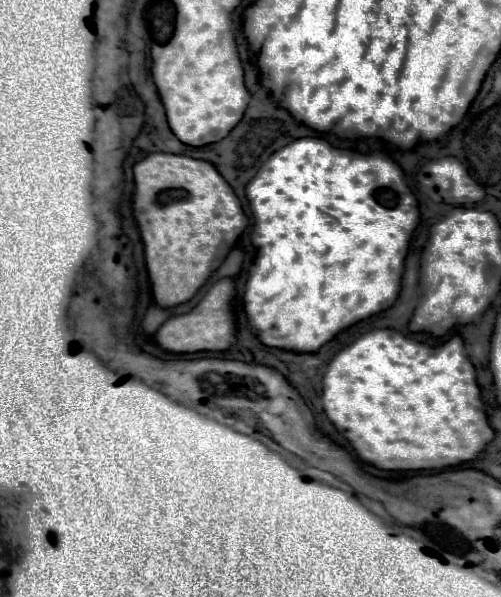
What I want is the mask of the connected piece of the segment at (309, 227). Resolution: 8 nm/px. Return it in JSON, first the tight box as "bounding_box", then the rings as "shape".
{"bounding_box":[244,138,420,352],"shape":[[[298,138],[290,142],[288,146],[276,150],[268,162],[260,168],[256,178],[246,186],[246,196],[250,200],[250,208],[254,214],[256,232],[252,232],[252,244],[258,248],[258,258],[254,260],[254,266],[250,268],[250,278],[246,282],[244,292],[244,306],[250,316],[250,322],[258,330],[258,338],[266,346],[284,348],[292,352],[316,352],[320,346],[330,342],[338,332],[344,328],[370,318],[386,308],[390,308],[400,292],[400,280],[402,280],[402,266],[404,258],[408,254],[408,240],[414,232],[420,212],[418,212],[418,200],[410,192],[410,188],[404,182],[402,168],[386,154],[360,154],[354,150],[340,150],[328,144],[324,138]]]}

